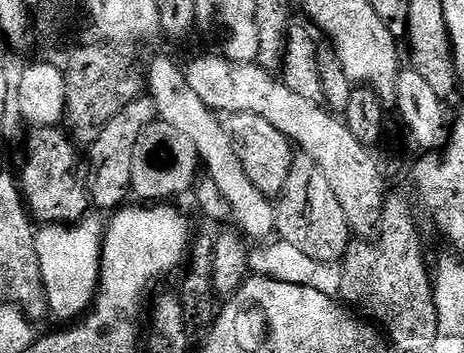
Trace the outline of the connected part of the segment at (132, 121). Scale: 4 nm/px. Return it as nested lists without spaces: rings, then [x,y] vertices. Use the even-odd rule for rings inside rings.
[[[142,94],[129,104],[103,126],[99,138],[88,145],[89,152],[89,176],[87,172],[87,187],[89,189],[89,199],[92,207],[109,208],[108,210],[117,210],[126,203],[125,199],[130,199],[131,193],[131,156],[135,149],[135,142],[139,138],[140,132],[146,124],[152,124],[157,120],[157,111],[153,101],[148,95]],[[125,200],[125,201],[124,201]]]

